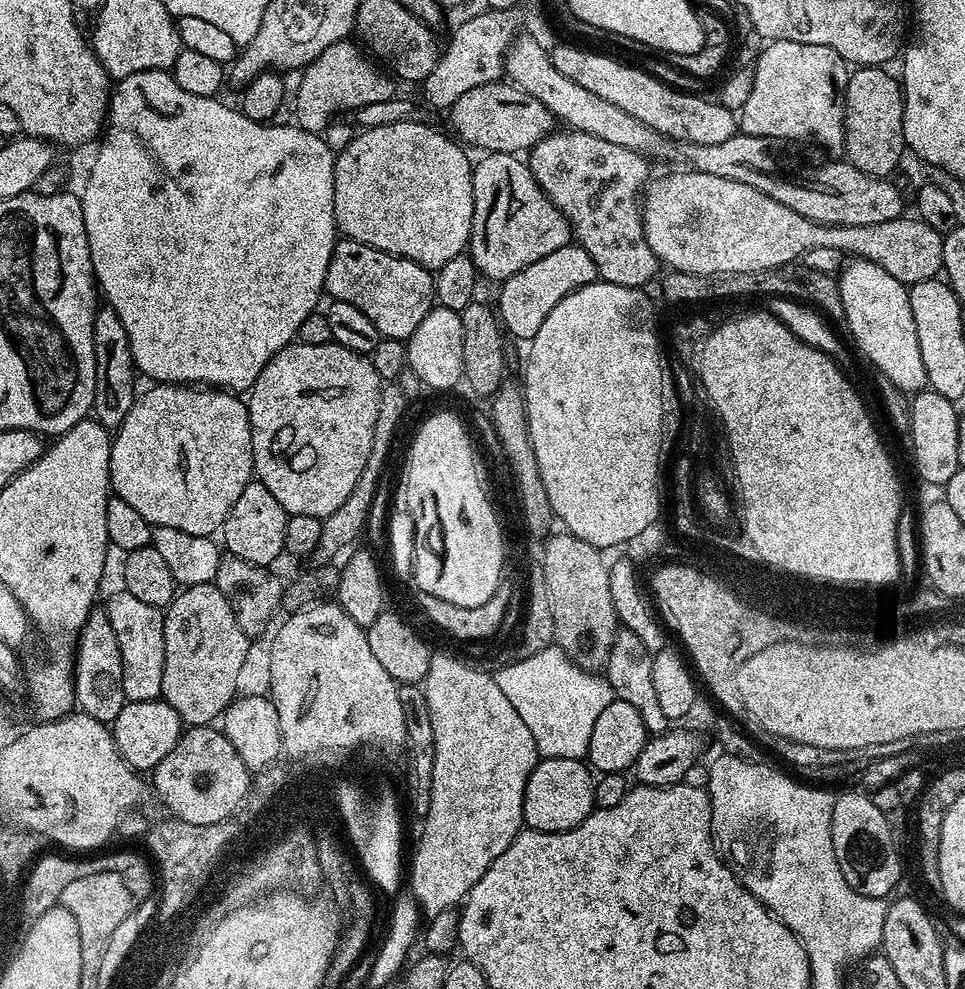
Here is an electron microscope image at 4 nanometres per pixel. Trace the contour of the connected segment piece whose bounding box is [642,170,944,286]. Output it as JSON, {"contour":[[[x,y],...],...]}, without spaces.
{"contour":[[[691,170],[683,171],[672,172],[669,176],[660,176],[657,180],[655,177],[645,187],[642,193],[642,211],[644,214],[644,233],[646,234],[646,240],[650,242],[650,248],[654,250],[657,261],[661,265],[668,264],[664,266],[667,266],[673,272],[689,272],[690,274],[698,274],[699,276],[723,276],[725,272],[771,272],[799,261],[804,253],[814,250],[818,246],[830,246],[830,250],[838,250],[845,257],[863,258],[874,262],[878,266],[882,266],[882,270],[886,270],[886,274],[890,274],[890,278],[898,278],[898,282],[902,282],[906,286],[911,286],[918,282],[926,282],[927,280],[934,280],[941,275],[944,267],[944,259],[942,258],[944,237],[941,232],[934,230],[934,226],[926,226],[926,222],[922,219],[911,218],[912,220],[907,220],[907,215],[902,214],[896,220],[891,220],[890,222],[874,222],[870,226],[816,224],[810,218],[802,218],[802,214],[794,214],[794,210],[790,210],[790,206],[782,206],[782,202],[778,202],[774,198],[762,194],[762,190],[754,190],[754,186],[746,186],[742,182],[734,182],[730,178],[718,178],[718,174],[706,174],[705,172],[693,172]]]}

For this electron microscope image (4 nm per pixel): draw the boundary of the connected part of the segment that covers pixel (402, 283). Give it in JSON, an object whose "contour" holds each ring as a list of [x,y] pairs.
{"contour":[[[337,239],[336,248],[326,270],[325,293],[332,300],[358,306],[383,338],[408,341],[418,330],[422,318],[434,307],[434,276],[429,269],[418,266],[403,256],[392,256],[357,240]]]}

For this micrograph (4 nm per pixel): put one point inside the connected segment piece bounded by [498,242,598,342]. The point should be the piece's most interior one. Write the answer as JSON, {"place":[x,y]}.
{"place":[526,299]}

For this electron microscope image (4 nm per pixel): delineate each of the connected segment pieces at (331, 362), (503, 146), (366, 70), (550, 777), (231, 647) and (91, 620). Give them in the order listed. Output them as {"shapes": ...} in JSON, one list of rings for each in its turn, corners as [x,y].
{"shapes":[[[[293,342],[282,350],[278,350],[278,354],[274,354],[274,358],[270,358],[270,362],[266,362],[262,374],[258,374],[258,378],[246,396],[248,417],[252,427],[252,467],[255,479],[264,484],[266,490],[270,490],[270,494],[274,494],[274,498],[278,498],[278,502],[287,510],[289,516],[310,514],[325,518],[334,514],[334,510],[350,496],[351,490],[354,489],[355,483],[358,482],[359,475],[362,474],[363,467],[366,466],[367,459],[370,457],[371,443],[374,442],[374,422],[378,418],[378,398],[381,387],[381,378],[374,370],[371,359],[367,355],[350,350],[335,342],[322,346]]],[[[511,82],[483,84],[474,86],[474,90],[466,90],[466,94],[462,94],[458,102],[452,104],[450,115],[453,128],[451,131],[465,145],[477,144],[478,147],[484,148],[480,150],[485,153],[527,153],[554,128],[554,117],[546,110],[546,106],[542,106],[538,98],[526,94],[526,90]]],[[[339,40],[303,69],[301,76],[304,77],[296,88],[295,123],[299,128],[307,132],[323,133],[341,115],[339,112],[351,113],[371,103],[386,102],[394,96],[393,77],[388,74],[380,76],[381,69],[375,63],[370,64],[363,55],[365,53],[353,41]]],[[[554,758],[537,759],[524,791],[524,823],[539,832],[565,832],[578,826],[596,808],[594,772],[584,760]]],[[[215,583],[185,587],[164,612],[164,669],[162,670],[162,690],[160,691],[164,703],[170,705],[180,715],[181,721],[188,726],[208,726],[219,721],[228,705],[237,699],[236,687],[240,684],[240,675],[243,674],[244,663],[248,660],[248,644],[250,644],[250,637],[244,633],[242,626],[238,626],[238,618],[234,618],[234,610],[230,606],[230,602],[226,602],[222,590],[218,590]]],[[[93,607],[89,612],[86,622],[79,630],[78,639],[80,645],[74,655],[72,682],[76,691],[75,707],[98,722],[111,725],[118,714],[122,714],[126,701],[122,690],[122,650],[118,646],[114,626],[110,626],[110,618],[103,607]]]]}

